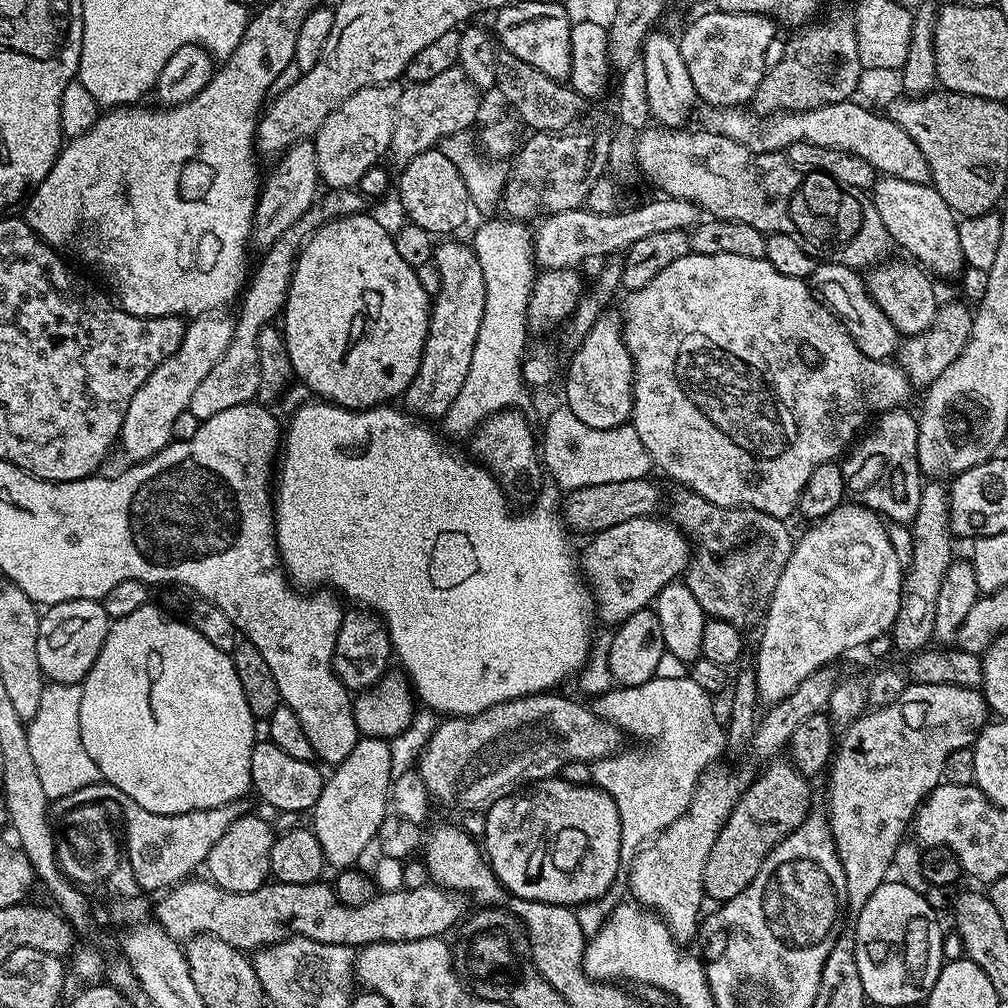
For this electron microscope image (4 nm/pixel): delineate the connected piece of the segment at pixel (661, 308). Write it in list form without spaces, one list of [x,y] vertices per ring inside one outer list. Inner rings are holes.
[[[692,252],[687,256],[678,258],[678,262],[670,262],[670,266],[666,266],[666,270],[662,270],[662,274],[658,274],[658,278],[646,282],[646,286],[629,291],[627,295],[628,297],[624,300],[624,312],[622,311],[622,323],[624,342],[633,362],[633,394],[630,419],[632,428],[638,434],[638,438],[642,438],[642,446],[646,446],[646,450],[650,454],[653,465],[655,465],[657,469],[661,468],[670,479],[677,480],[677,482],[680,483],[677,485],[683,486],[687,491],[697,492],[702,498],[714,502],[714,506],[722,506],[723,508],[753,508],[762,514],[770,514],[774,518],[787,521],[789,519],[788,515],[790,515],[791,512],[795,513],[797,511],[800,495],[806,488],[810,476],[814,473],[814,470],[817,470],[818,466],[835,461],[837,457],[857,439],[861,429],[873,418],[879,416],[881,412],[890,411],[892,408],[899,408],[908,404],[906,403],[908,400],[908,392],[910,393],[908,375],[895,363],[889,362],[888,360],[871,360],[870,358],[866,358],[866,354],[862,354],[862,350],[858,350],[858,346],[850,338],[850,334],[844,329],[844,325],[836,319],[835,312],[833,312],[827,304],[817,299],[811,287],[809,287],[805,281],[799,280],[798,278],[790,278],[786,274],[778,274],[778,270],[774,270],[774,266],[770,266],[770,262],[766,258],[759,260],[758,258],[742,258],[742,254],[698,254],[697,252]],[[806,342],[816,342],[816,348],[818,348],[818,350],[822,352],[822,356],[826,358],[824,366],[820,366],[820,368],[816,370],[816,374],[810,370],[812,364],[814,364],[814,362],[812,362],[812,352],[810,352],[810,356],[808,356],[810,360],[806,360],[806,366],[804,366],[804,362],[800,360],[800,358],[806,358]],[[810,444],[812,444],[812,454],[810,454],[810,456],[808,456],[808,452],[802,454],[802,450],[808,450]]]

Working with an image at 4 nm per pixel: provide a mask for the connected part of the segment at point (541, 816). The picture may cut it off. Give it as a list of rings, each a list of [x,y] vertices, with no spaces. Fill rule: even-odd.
[[[564,778],[537,780],[523,790],[494,802],[483,813],[482,848],[494,874],[515,899],[543,904],[588,904],[612,888],[622,864],[622,822],[615,800],[591,783],[571,784]]]

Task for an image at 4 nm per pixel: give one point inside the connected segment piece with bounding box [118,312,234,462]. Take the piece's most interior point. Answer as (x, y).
(146, 430)

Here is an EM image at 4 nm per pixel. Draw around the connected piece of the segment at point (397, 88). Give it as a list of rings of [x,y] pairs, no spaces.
[[[399,83],[379,84],[358,90],[322,122],[316,132],[316,165],[321,181],[329,189],[355,189],[366,170],[377,167],[392,147],[396,107],[402,88]]]

